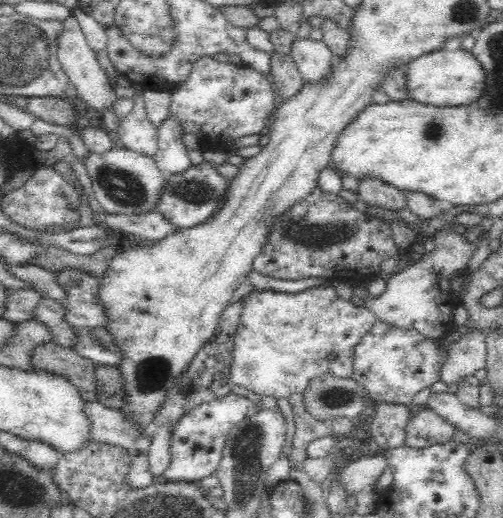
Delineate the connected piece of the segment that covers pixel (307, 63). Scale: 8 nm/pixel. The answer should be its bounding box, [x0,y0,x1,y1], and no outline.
[290,33,335,85]

